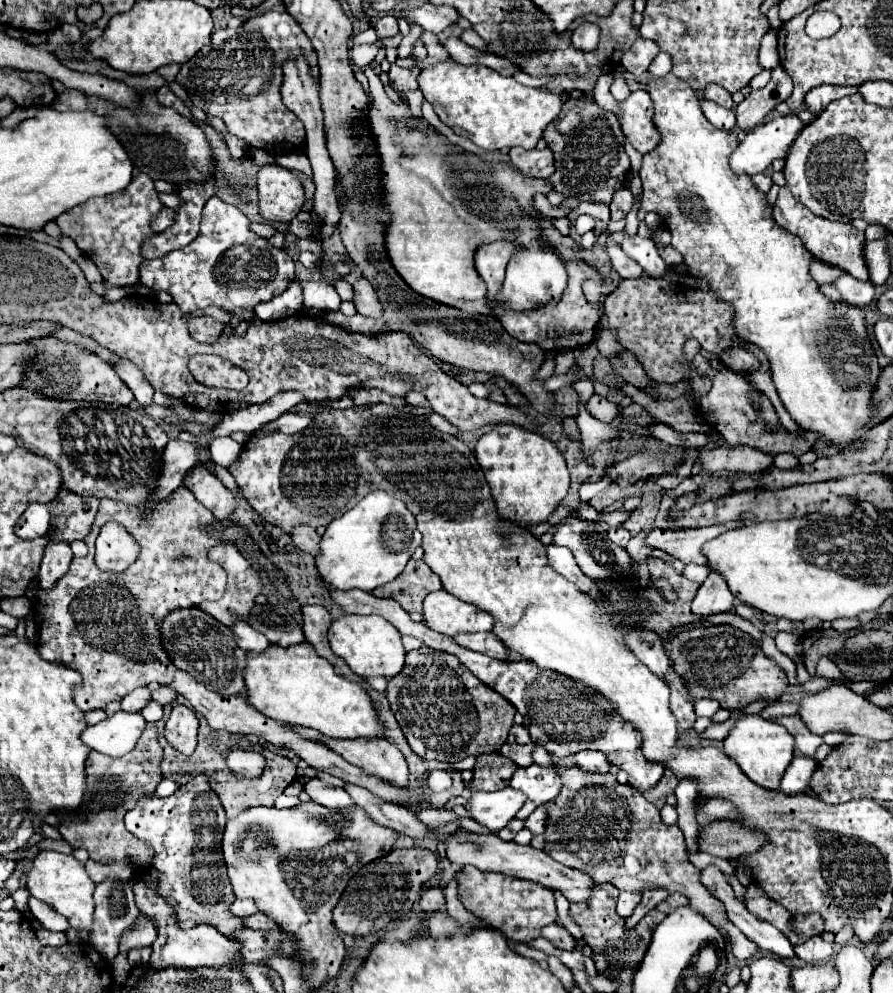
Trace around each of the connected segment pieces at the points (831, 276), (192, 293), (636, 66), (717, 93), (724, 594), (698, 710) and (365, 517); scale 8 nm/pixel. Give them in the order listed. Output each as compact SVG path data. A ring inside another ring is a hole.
M813 260L809 272L811 272L813 280L817 280L819 284L833 284L833 282L837 282L839 274L845 274L845 272L841 272L839 268L833 268L833 266L823 264L823 262L819 262L819 260Z
M213 196L203 208L201 230L195 242L163 258L143 260L139 274L143 286L171 292L173 302L185 314L207 306L233 312L235 308L253 308L259 302L279 296L295 280L295 262L285 250L257 236L249 226L249 218L237 206L225 204Z
M637 38L633 42L633 46L623 54L621 64L627 72L631 72L633 76L641 76L647 72L649 64L653 62L653 58L659 54L659 46L653 40L645 40L645 38Z
M709 84L709 86L705 88L705 98L707 98L707 100L713 100L715 104L719 104L719 106L723 106L723 108L733 108L731 94L729 94L725 88L717 86L717 84Z
M709 574L709 578L699 588L695 600L693 600L693 614L711 616L719 612L731 612L735 606L735 598L727 588L727 582L721 578L721 574Z
M703 698L703 700L697 700L697 702L695 702L695 714L697 714L697 716L707 716L707 718L711 718L717 708L720 708L720 704L717 704L717 701L712 698Z
M375 490L367 494L357 506L353 506L349 512L345 512L341 518L333 520L319 542L319 554L315 556L315 568L319 580L329 590L353 590L359 588L363 592L373 592L377 586L383 586L391 580L395 580L407 562L411 560L411 554L415 548L421 546L421 534L415 528L415 516L405 508L405 504L381 490Z

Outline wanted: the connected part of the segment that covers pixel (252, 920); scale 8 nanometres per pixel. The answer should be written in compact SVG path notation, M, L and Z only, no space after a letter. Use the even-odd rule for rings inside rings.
M257 912L257 914L249 916L249 918L245 918L245 920L243 920L243 924L245 924L245 928L253 928L253 930L265 930L265 932L275 930L273 920L271 920L271 918L267 918L267 916L265 916L265 914L261 914L261 912Z

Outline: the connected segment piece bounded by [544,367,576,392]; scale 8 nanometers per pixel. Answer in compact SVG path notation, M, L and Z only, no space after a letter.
M571 367L571 370L569 370L567 374L560 375L560 376L552 376L551 378L544 381L544 388L547 391L553 392L559 388L570 386L575 381L576 380L573 372L573 367Z

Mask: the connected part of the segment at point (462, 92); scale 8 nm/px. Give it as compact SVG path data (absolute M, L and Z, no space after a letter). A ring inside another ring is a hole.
M453 60L433 64L419 74L419 88L433 104L437 116L455 130L485 150L509 150L521 146L533 150L549 122L561 112L561 98L549 90L527 88L515 78L501 76L481 64L465 66Z

